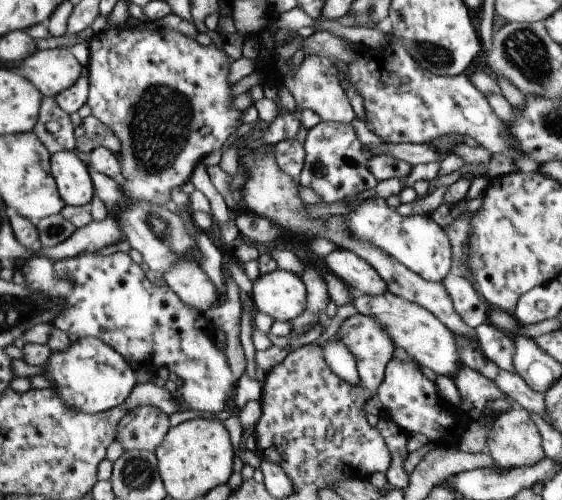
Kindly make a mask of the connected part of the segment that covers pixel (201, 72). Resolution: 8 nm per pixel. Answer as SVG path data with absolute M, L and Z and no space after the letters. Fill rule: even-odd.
M127 26L124 28L112 28L92 35L89 44L88 64L85 67L85 73L90 83L89 98L87 104L91 107L91 112L100 122L103 122L116 134L122 144L121 166L123 178L121 180L122 190L130 202L154 202L154 204L165 205L170 202L174 188L184 186L190 182L196 166L212 152L221 150L222 146L228 142L228 138L237 132L242 125L242 110L236 110L232 106L234 94L232 94L232 82L230 82L230 58L226 56L228 52L220 48L221 43L214 43L210 46L202 46L198 40L195 40L187 34L168 30L168 28L138 28L136 26ZM208 126L211 133L208 136L202 136L200 130Z

